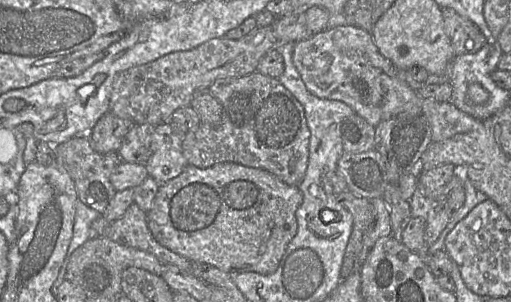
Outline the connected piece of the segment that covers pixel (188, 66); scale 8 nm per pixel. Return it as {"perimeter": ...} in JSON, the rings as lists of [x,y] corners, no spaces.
{"perimeter":[[[272,26],[256,27],[238,40],[213,38],[191,50],[172,52],[132,67],[115,77],[109,111],[132,125],[164,124],[177,109],[191,105],[197,90],[210,89],[219,79],[239,78],[256,72],[259,60],[276,45]]]}

